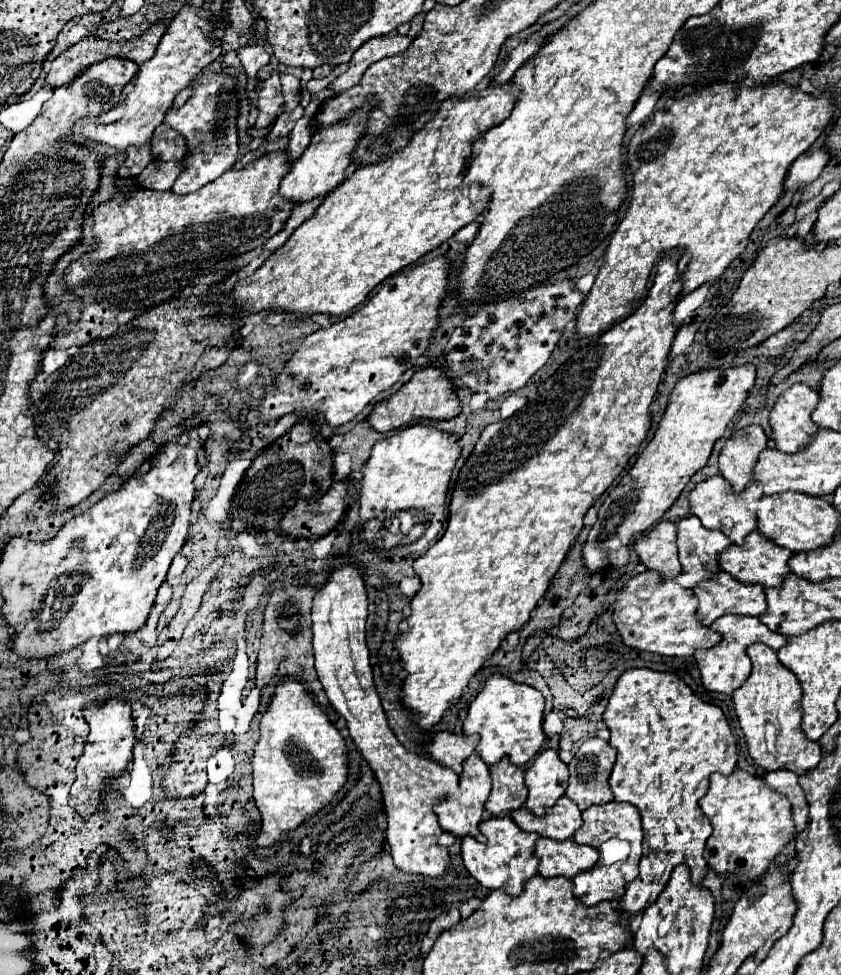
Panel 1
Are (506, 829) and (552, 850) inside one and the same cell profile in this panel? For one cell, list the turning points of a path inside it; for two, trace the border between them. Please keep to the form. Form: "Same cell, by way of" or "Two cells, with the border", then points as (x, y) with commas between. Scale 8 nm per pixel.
Two cells, with the border (538, 874), (539, 859), (538, 857), (536, 857), (535, 854), (535, 844), (541, 836)

